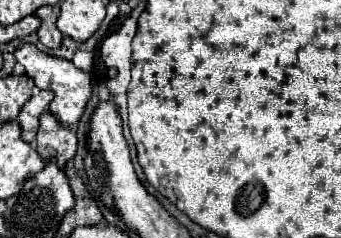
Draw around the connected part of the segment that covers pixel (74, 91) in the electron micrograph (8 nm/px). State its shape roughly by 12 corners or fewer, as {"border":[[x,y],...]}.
{"border":[[36,45],[16,61],[38,89],[54,93],[50,113],[76,125],[92,95],[90,73]]}

